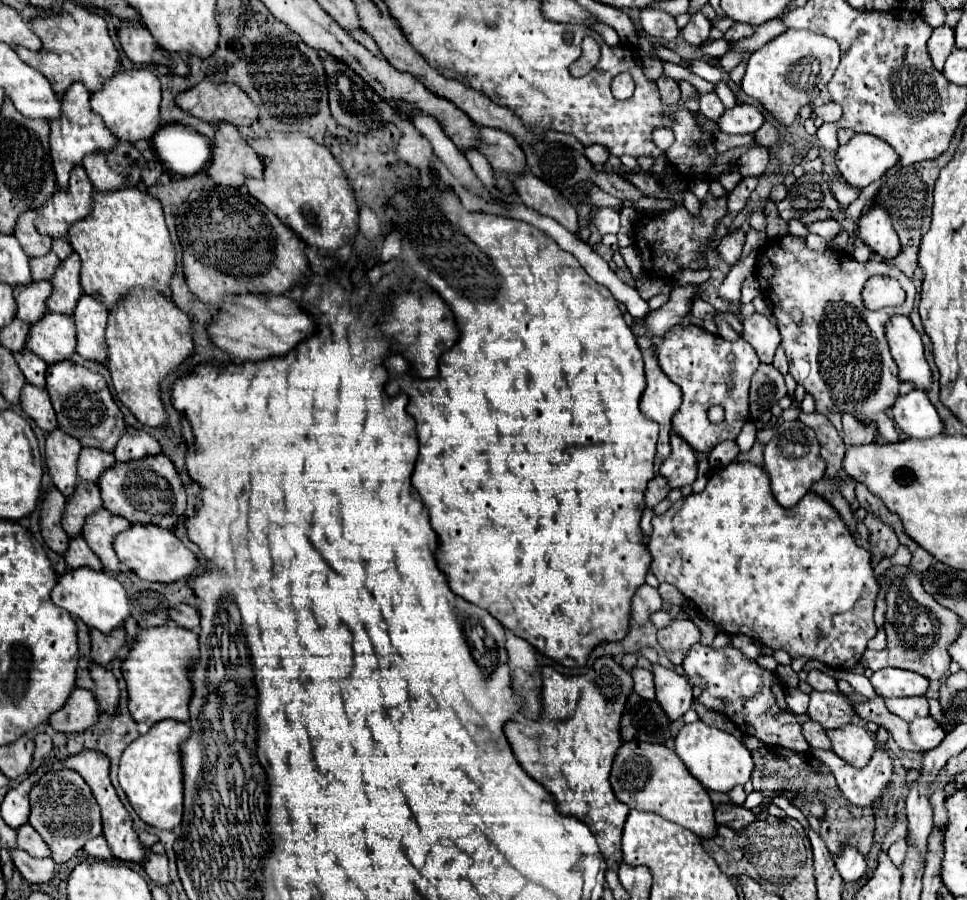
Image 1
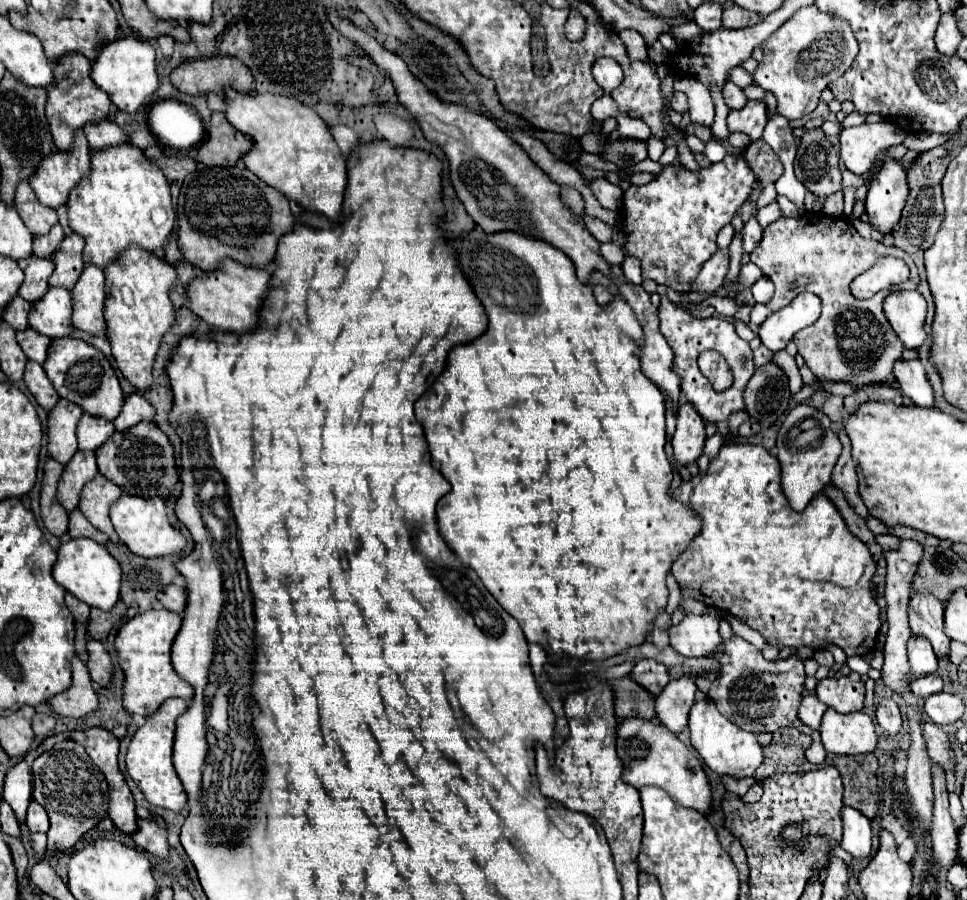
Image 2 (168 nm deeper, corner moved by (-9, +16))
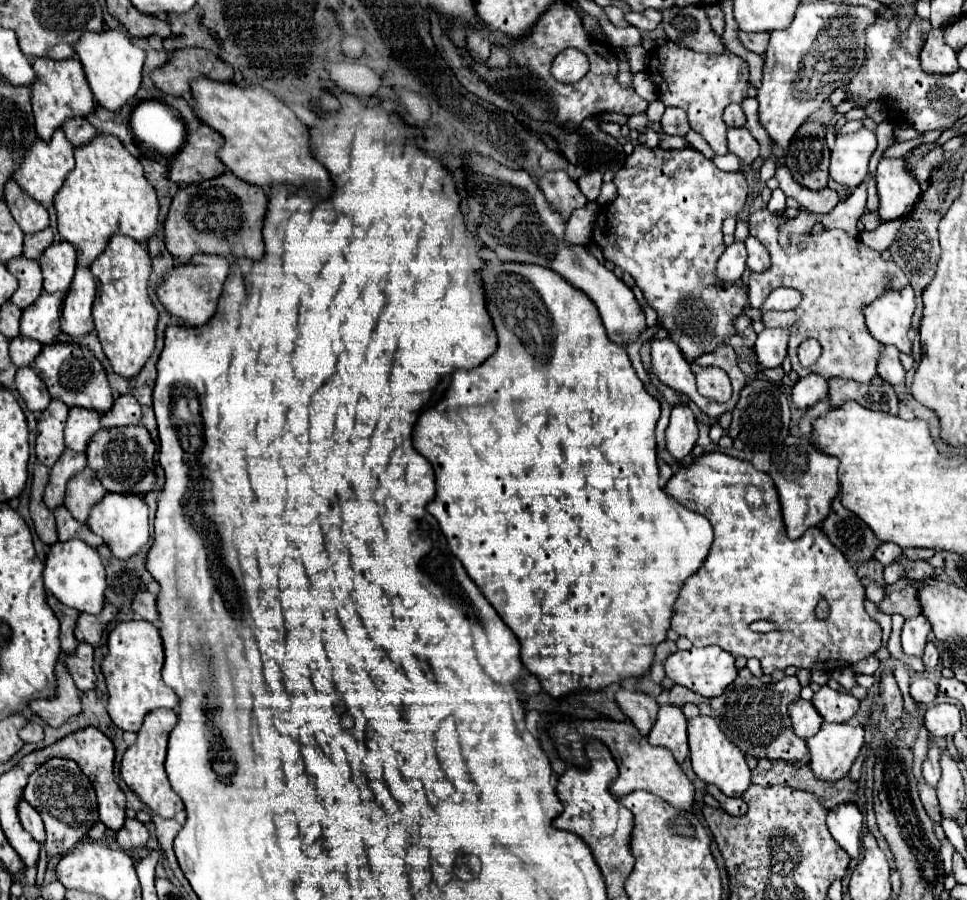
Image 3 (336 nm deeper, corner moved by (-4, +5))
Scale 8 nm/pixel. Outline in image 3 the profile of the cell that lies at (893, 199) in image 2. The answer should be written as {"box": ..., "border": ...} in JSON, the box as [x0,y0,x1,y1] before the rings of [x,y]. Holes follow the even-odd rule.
{"box":[878,159,920,221],"border":[[[882,159],[878,163],[878,195],[880,195],[880,219],[892,221],[908,215],[920,195],[920,185],[908,173],[902,159]]]}

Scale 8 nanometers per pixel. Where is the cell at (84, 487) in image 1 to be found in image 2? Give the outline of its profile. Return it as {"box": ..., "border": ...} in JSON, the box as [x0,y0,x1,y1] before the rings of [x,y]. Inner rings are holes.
{"box":[57,452,99,512],"border":[[[77,452],[71,462],[65,466],[65,472],[59,482],[57,498],[67,512],[75,510],[81,498],[81,490],[87,482],[91,482],[99,474],[95,452]]]}

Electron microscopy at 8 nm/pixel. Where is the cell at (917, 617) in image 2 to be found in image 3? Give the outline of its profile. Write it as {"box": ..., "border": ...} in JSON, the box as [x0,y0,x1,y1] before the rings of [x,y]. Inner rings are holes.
{"box":[922,641,940,667],"border":[[[928,641],[928,643],[926,643],[926,649],[924,649],[924,653],[922,653],[922,661],[924,661],[924,665],[926,665],[926,667],[936,667],[936,665],[938,665],[940,655],[938,655],[936,645],[934,645],[932,641]]]}

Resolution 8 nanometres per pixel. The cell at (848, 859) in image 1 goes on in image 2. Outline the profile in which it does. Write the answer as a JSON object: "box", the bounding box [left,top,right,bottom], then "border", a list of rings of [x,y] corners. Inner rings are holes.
{"box":[841,806,871,858],"border":[[[845,806],[841,812],[843,836],[841,848],[853,858],[867,858],[871,854],[871,822],[855,808]]]}

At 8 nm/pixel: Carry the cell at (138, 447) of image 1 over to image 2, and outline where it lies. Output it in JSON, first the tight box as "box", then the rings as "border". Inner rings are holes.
{"box":[113,394,155,432],"border":[[[131,394],[127,396],[123,410],[113,424],[117,432],[125,432],[127,428],[139,422],[153,422],[153,420],[155,420],[155,408],[141,394]]]}

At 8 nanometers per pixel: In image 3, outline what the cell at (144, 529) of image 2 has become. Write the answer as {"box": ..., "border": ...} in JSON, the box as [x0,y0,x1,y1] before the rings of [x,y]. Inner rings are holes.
{"box":[86,493,150,559],"border":[[[106,493],[100,503],[96,503],[90,509],[88,523],[86,523],[96,535],[104,539],[104,543],[110,547],[110,551],[118,559],[130,559],[134,557],[150,539],[150,521],[148,521],[148,507],[138,495],[114,495]]]}

